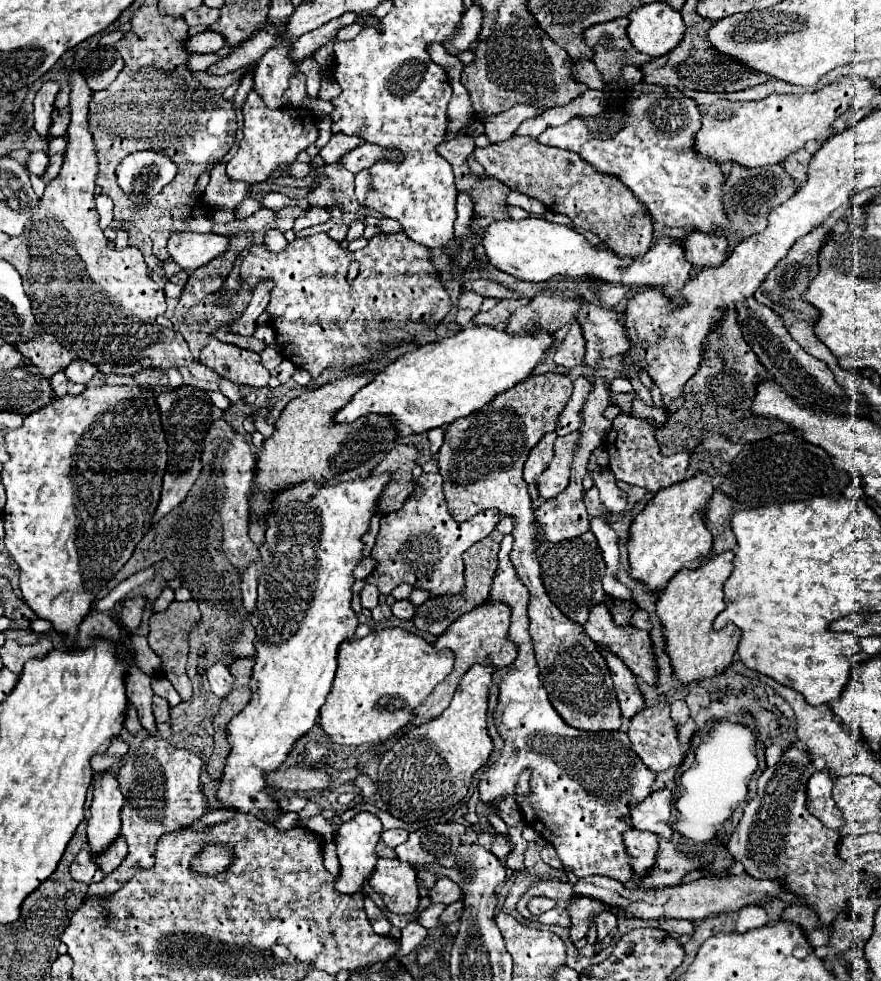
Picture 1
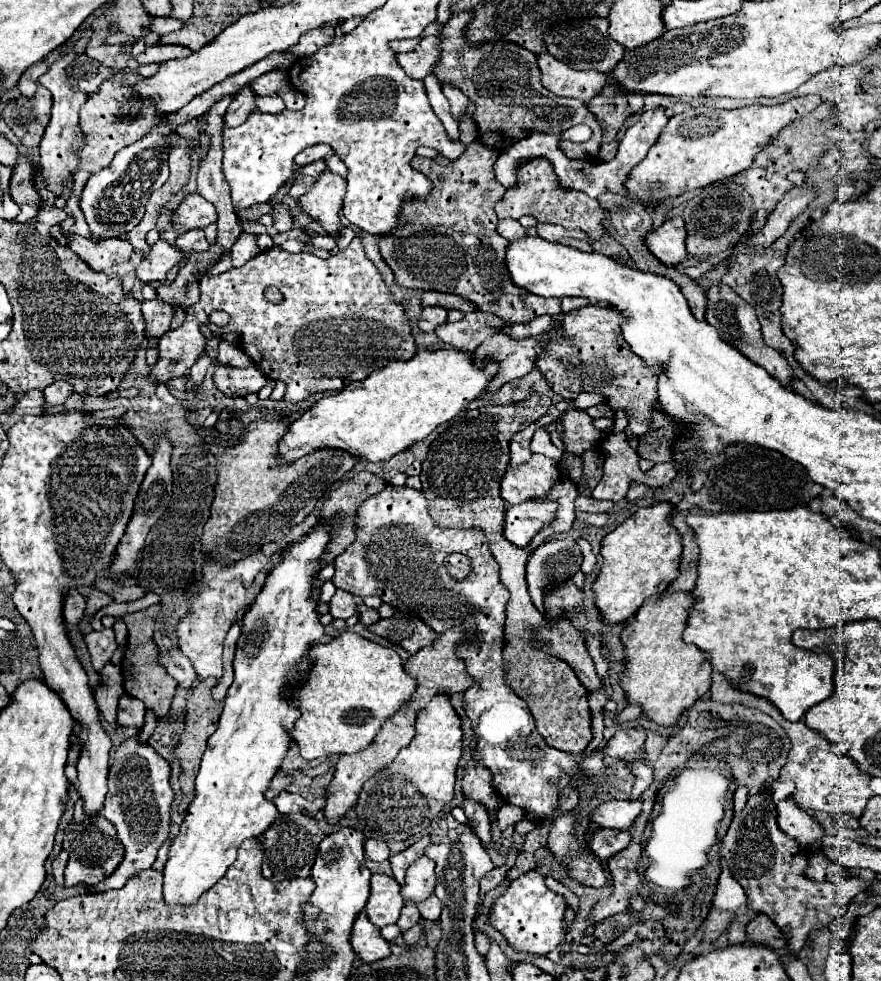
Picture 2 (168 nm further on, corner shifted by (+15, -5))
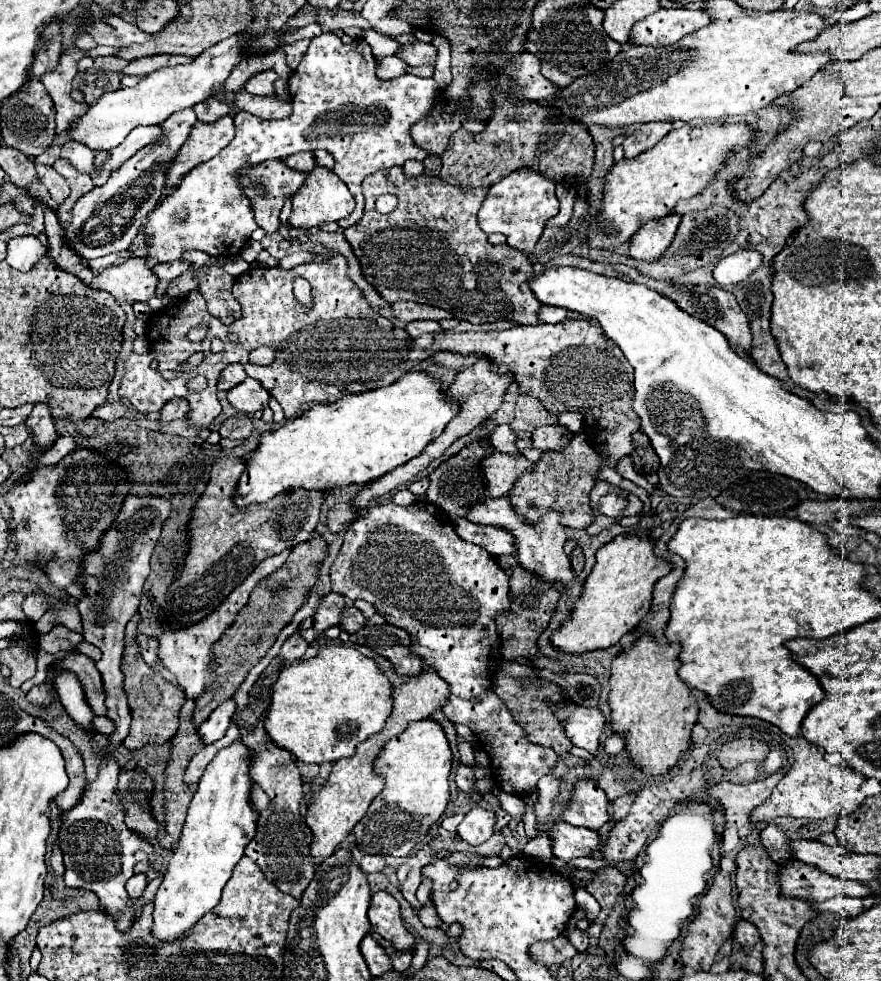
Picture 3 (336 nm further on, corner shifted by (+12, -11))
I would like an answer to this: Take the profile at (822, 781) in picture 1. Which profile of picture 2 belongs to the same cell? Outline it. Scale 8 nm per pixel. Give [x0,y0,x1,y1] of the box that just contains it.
[776,798,824,854]

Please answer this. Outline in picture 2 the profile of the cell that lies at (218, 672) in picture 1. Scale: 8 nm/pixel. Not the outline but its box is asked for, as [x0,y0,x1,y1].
[160,650,198,690]

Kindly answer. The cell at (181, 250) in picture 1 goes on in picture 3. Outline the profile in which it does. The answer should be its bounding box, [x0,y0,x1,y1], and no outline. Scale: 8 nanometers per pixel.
[91,258,157,304]

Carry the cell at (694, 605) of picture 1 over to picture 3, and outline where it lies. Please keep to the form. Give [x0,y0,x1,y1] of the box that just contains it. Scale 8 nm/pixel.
[607,634,697,776]

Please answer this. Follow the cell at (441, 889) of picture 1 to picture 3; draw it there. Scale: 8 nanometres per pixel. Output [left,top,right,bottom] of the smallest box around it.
[419,902,441,926]

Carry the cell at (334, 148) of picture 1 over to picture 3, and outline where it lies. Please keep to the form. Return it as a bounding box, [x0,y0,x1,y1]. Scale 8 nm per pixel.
[283,152,315,172]

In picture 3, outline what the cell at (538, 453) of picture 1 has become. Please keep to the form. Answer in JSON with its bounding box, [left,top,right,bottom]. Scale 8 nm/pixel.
[489,424,517,454]

